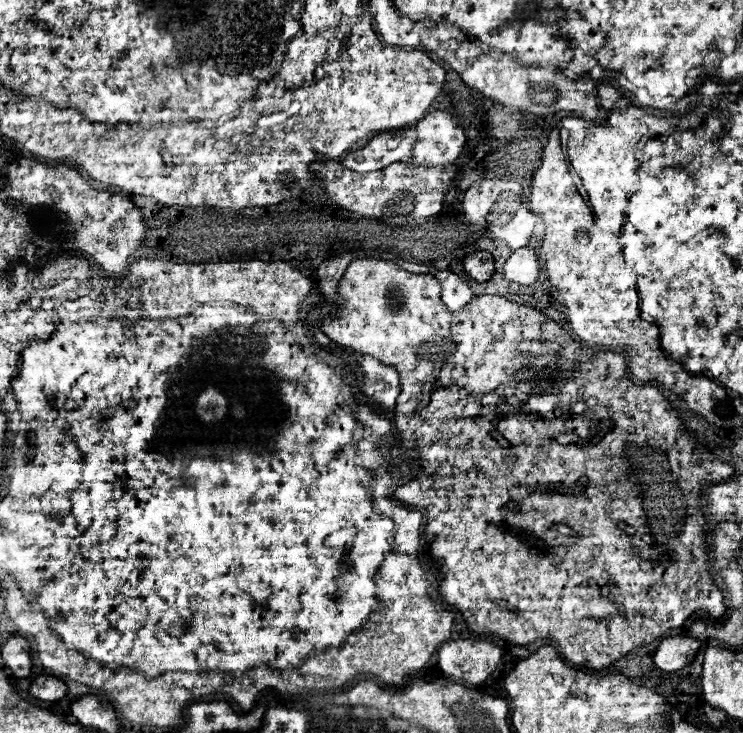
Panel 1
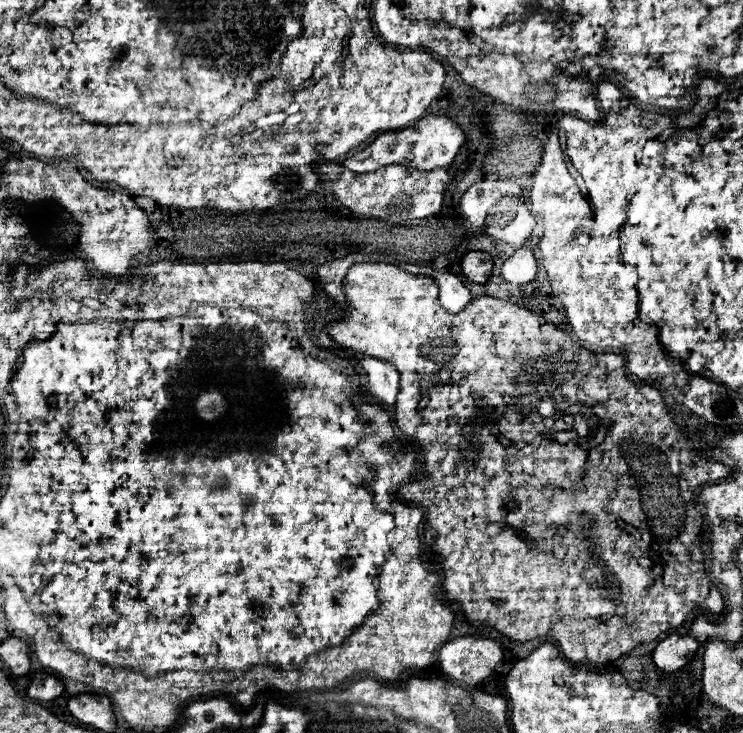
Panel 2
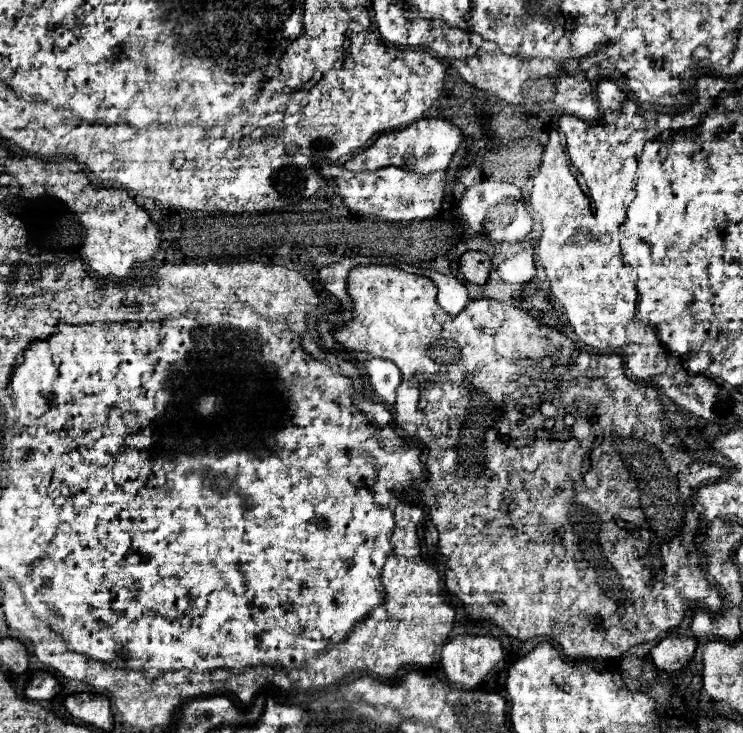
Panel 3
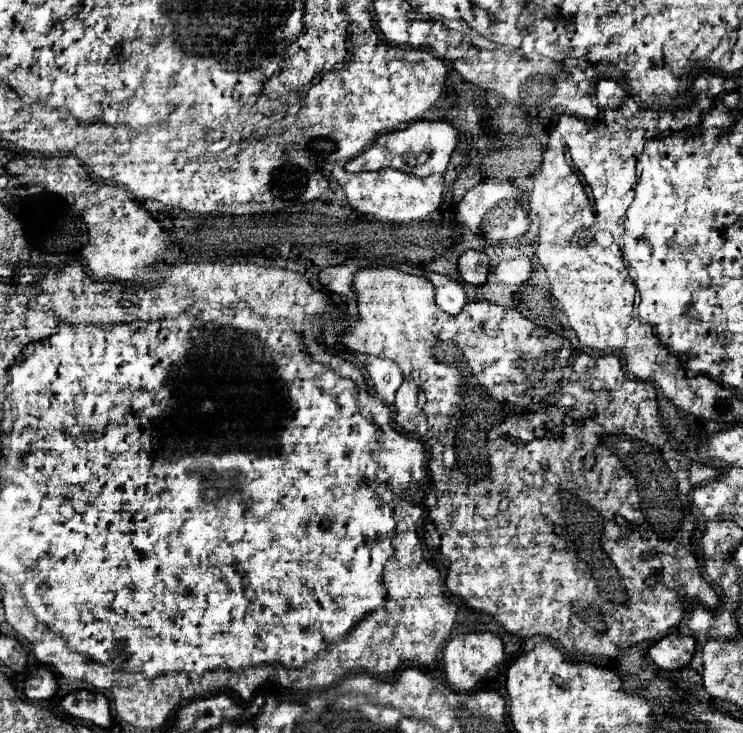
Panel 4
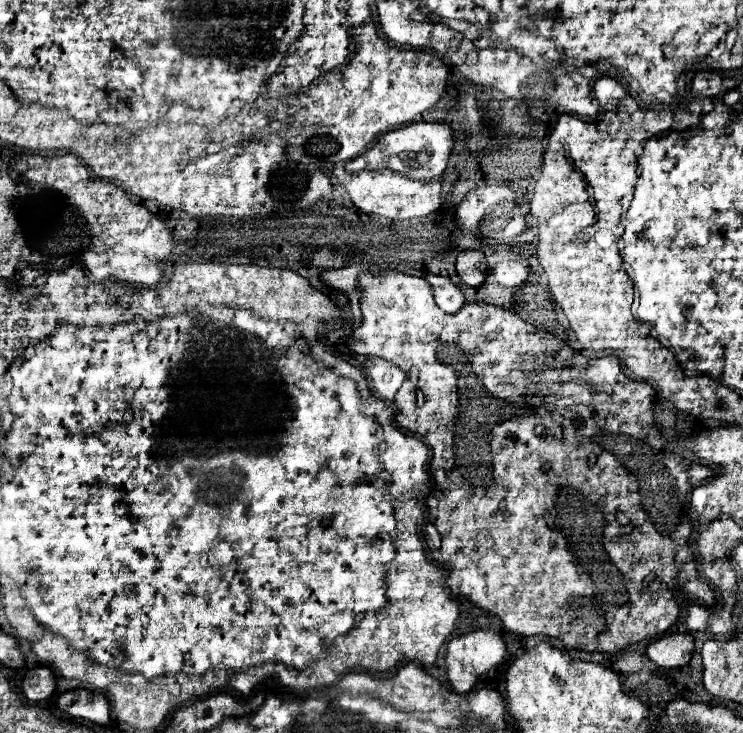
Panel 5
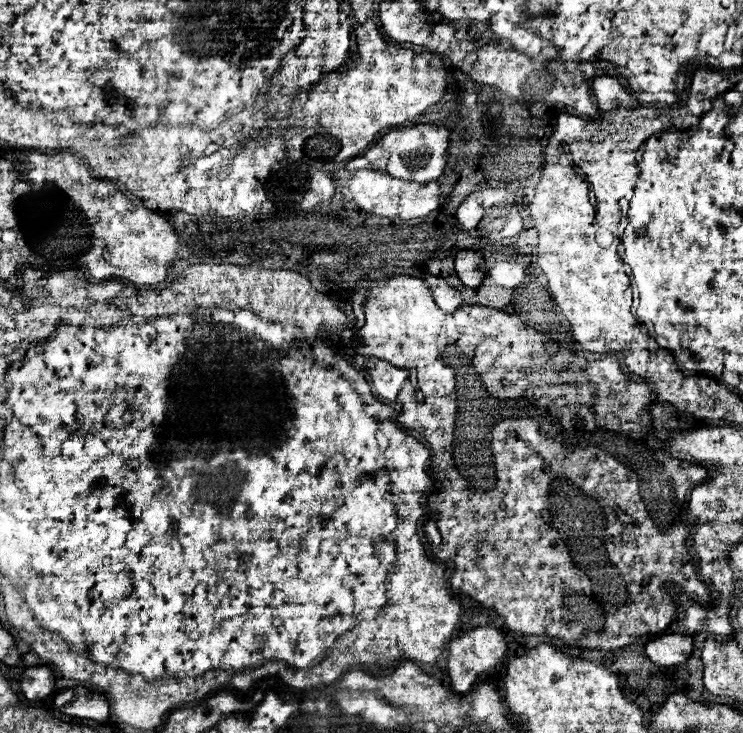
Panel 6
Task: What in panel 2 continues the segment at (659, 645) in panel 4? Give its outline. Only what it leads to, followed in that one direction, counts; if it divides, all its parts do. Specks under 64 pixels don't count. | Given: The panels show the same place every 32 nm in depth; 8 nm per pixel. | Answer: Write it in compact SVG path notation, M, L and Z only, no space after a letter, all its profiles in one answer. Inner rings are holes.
M668 636L666 640L662 640L654 652L652 652L652 660L660 670L666 672L674 672L684 668L692 656L698 650L698 640L696 638L688 638L688 636Z

